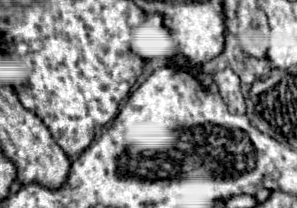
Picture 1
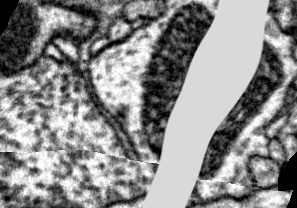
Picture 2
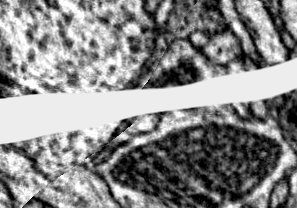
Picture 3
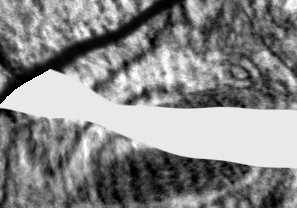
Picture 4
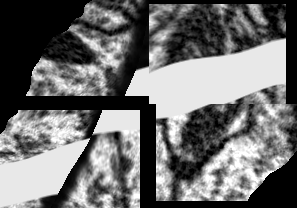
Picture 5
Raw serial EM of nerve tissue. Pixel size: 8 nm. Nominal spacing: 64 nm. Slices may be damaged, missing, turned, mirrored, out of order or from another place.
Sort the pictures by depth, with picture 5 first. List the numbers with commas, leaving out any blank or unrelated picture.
5, 4, 3, 2, 1

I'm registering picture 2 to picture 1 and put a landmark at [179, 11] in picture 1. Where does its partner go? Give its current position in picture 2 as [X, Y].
[54, 33]

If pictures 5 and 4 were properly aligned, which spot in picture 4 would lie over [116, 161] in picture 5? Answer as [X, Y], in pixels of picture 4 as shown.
[102, 77]

